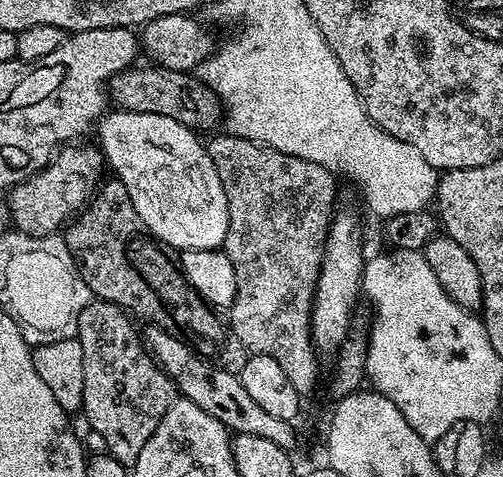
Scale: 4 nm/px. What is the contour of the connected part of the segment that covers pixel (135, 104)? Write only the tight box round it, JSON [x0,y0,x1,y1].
[108,66,224,130]

